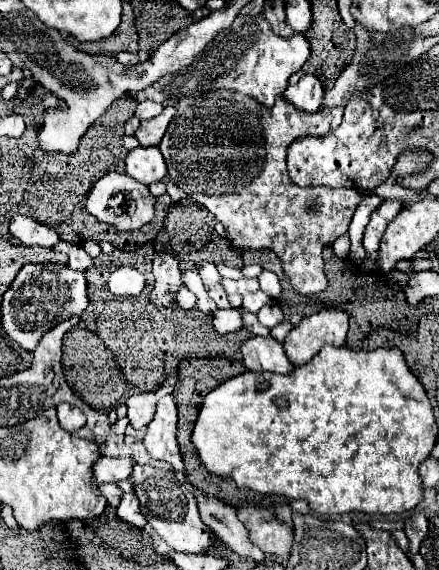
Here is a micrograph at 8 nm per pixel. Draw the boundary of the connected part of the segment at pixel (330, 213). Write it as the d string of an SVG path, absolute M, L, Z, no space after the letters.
M226 89L208 91L208 93L204 93L204 95L184 97L184 99L178 101L178 105L176 105L176 115L172 117L172 121L170 121L170 125L168 125L168 129L166 129L166 135L162 137L162 143L160 143L158 147L160 147L160 151L162 151L164 159L166 159L166 167L168 167L170 179L172 179L190 199L194 199L194 201L198 201L200 205L204 205L212 215L216 215L218 221L222 221L222 225L228 229L228 235L226 235L226 237L230 239L230 243L232 243L234 247L238 247L238 249L272 249L272 251L280 257L280 261L282 261L282 265L284 265L284 272L288 275L288 279L292 281L294 291L300 295L313 295L324 291L328 285L328 279L326 279L326 275L324 275L322 249L324 249L326 245L332 245L332 243L338 239L338 235L342 235L342 233L348 231L348 225L350 225L350 221L352 221L352 215L354 215L358 203L362 201L364 193L360 193L358 189L322 189L322 187L318 187L318 189L302 189L302 187L294 185L294 183L290 181L288 173L286 173L286 149L288 149L290 141L294 141L296 137L302 137L302 135L322 135L322 133L334 131L334 129L340 125L340 121L342 121L342 113L344 113L344 109L340 109L340 107L338 107L338 109L328 109L328 111L322 109L322 111L316 111L316 113L306 113L306 111L302 111L302 109L296 109L296 107L294 107L292 103L288 103L284 97L278 97L276 103L274 103L274 107L266 109L266 107L264 107L262 103L258 103L254 97L248 97L248 95L244 95L244 93L232 93L232 91L226 91Z

